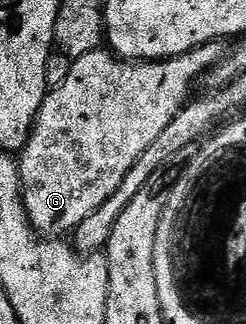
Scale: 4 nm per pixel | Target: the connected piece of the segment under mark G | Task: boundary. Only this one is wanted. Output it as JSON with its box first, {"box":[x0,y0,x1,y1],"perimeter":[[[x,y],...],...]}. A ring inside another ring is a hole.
{"box":[19,40,226,240],"perimeter":[[[218,40],[197,46],[191,52],[185,52],[175,58],[165,58],[162,62],[131,62],[118,58],[116,54],[105,48],[92,50],[87,52],[87,56],[79,56],[73,59],[73,67],[71,72],[67,72],[67,80],[63,80],[63,84],[52,87],[46,93],[43,104],[37,113],[31,136],[27,140],[25,147],[19,152],[21,198],[25,202],[25,211],[29,217],[29,222],[38,235],[48,236],[53,240],[60,239],[62,236],[72,235],[77,226],[83,224],[83,220],[87,220],[87,216],[91,216],[91,212],[95,212],[95,208],[99,208],[99,204],[103,204],[103,200],[107,200],[107,196],[114,194],[119,188],[119,184],[123,184],[123,176],[127,176],[127,172],[131,172],[135,160],[139,160],[139,156],[143,156],[143,152],[147,152],[147,148],[151,148],[151,143],[161,135],[163,128],[167,128],[167,124],[171,124],[171,120],[175,120],[175,116],[179,116],[179,112],[184,108],[186,102],[190,101],[192,94],[189,93],[192,92],[193,85],[200,78],[202,81],[209,71],[213,69],[215,63],[221,61],[226,53],[226,43]]]}

